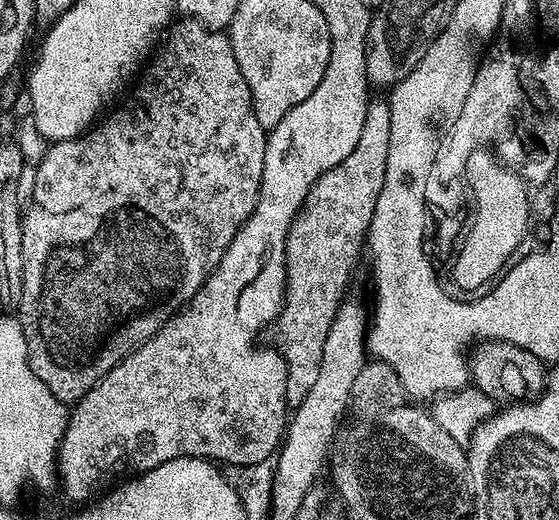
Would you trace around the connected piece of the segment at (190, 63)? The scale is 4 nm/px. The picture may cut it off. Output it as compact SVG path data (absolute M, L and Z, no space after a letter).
M191 18L178 20L167 29L158 51L143 69L145 72L139 73L140 81L129 94L128 101L113 116L105 115L81 136L72 140L55 141L49 147L52 149L36 164L34 194L23 213L24 277L22 294L18 301L18 319L24 331L28 361L34 374L38 374L42 382L46 382L50 394L54 394L68 406L81 400L108 371L118 366L118 362L125 356L129 356L133 348L145 344L190 298L194 298L194 294L206 282L218 262L222 262L222 254L226 254L240 227L248 221L250 214L254 214L254 206L260 197L262 166L266 162L268 138L266 129L260 125L254 112L250 86L246 86L242 70L238 70L238 58L234 58L234 50L223 31L208 28Z

